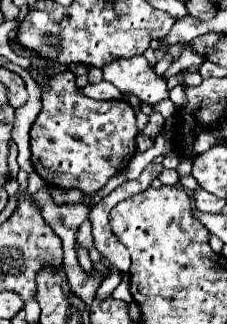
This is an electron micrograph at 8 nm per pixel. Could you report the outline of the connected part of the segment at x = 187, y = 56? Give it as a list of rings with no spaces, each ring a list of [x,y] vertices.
[[[184,50],[184,52],[182,52],[182,58],[176,60],[176,62],[170,66],[170,70],[164,74],[164,78],[170,78],[170,76],[178,74],[180,70],[184,70],[184,68],[188,68],[188,66],[194,66],[194,64],[202,64],[202,62],[204,62],[204,56],[196,56],[196,52],[192,52],[192,50]]]

